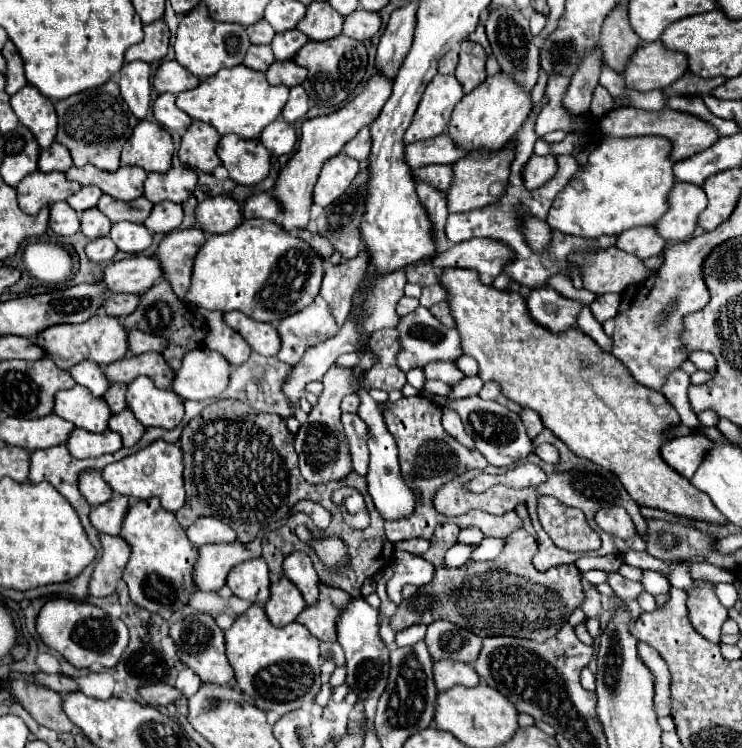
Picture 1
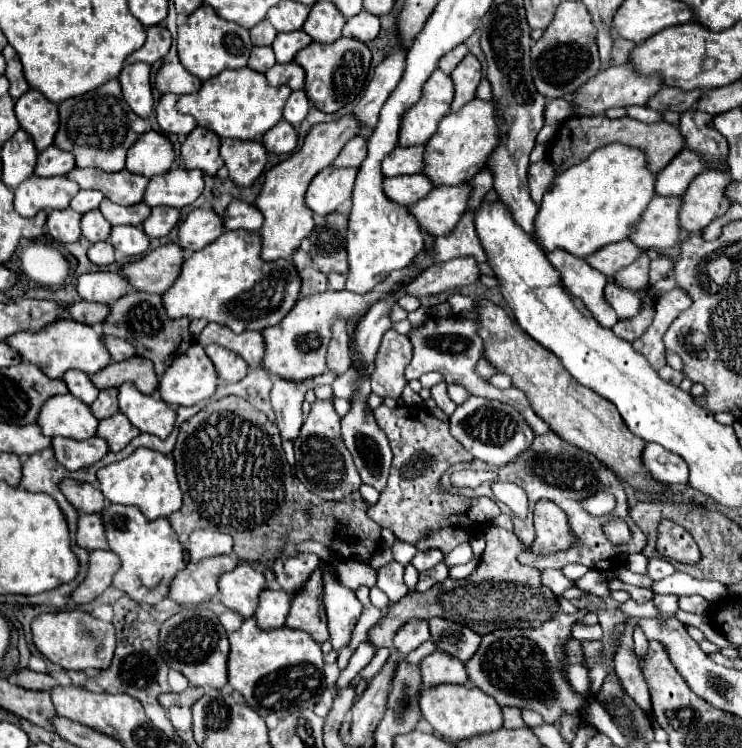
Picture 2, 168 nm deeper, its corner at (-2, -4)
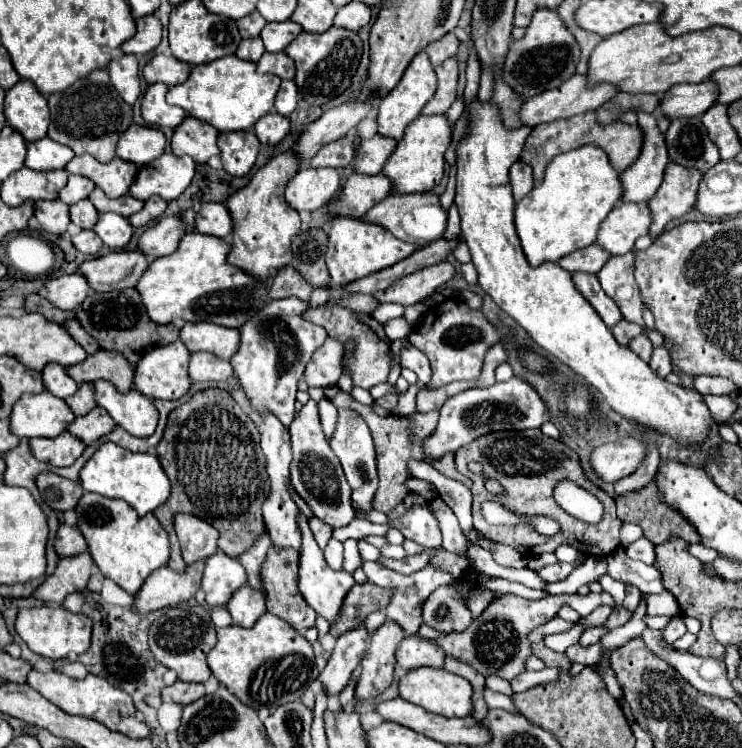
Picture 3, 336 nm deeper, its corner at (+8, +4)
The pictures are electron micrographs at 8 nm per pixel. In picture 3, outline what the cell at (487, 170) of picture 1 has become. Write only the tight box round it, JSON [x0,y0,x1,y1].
[360,193,446,247]

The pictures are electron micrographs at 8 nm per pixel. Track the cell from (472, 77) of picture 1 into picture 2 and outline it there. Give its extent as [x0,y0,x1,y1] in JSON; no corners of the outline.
[450,53,482,111]

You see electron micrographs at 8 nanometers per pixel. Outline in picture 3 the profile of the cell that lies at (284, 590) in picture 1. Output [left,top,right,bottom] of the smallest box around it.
[226,585,266,627]

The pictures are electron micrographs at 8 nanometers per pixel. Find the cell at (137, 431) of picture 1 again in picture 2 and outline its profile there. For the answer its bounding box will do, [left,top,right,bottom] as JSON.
[96,413,140,453]

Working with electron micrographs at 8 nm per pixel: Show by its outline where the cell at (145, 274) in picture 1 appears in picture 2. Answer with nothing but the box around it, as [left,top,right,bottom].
[76,271,128,303]

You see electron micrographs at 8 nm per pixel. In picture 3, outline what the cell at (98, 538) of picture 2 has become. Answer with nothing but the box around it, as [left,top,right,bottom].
[54,525,88,557]

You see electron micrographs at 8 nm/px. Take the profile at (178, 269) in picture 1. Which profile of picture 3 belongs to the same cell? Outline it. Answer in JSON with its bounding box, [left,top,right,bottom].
[78,251,148,293]

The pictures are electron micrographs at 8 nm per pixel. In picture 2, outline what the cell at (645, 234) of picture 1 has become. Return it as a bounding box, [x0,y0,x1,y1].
[586,239,644,277]

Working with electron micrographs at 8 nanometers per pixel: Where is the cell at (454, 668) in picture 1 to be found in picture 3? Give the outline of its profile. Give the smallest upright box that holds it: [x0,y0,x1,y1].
[396,635,444,669]

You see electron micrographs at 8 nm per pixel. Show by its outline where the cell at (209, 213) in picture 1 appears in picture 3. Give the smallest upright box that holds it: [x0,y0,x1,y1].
[138,217,184,259]

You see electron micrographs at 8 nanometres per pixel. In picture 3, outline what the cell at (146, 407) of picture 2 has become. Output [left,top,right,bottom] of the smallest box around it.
[96,381,158,437]

